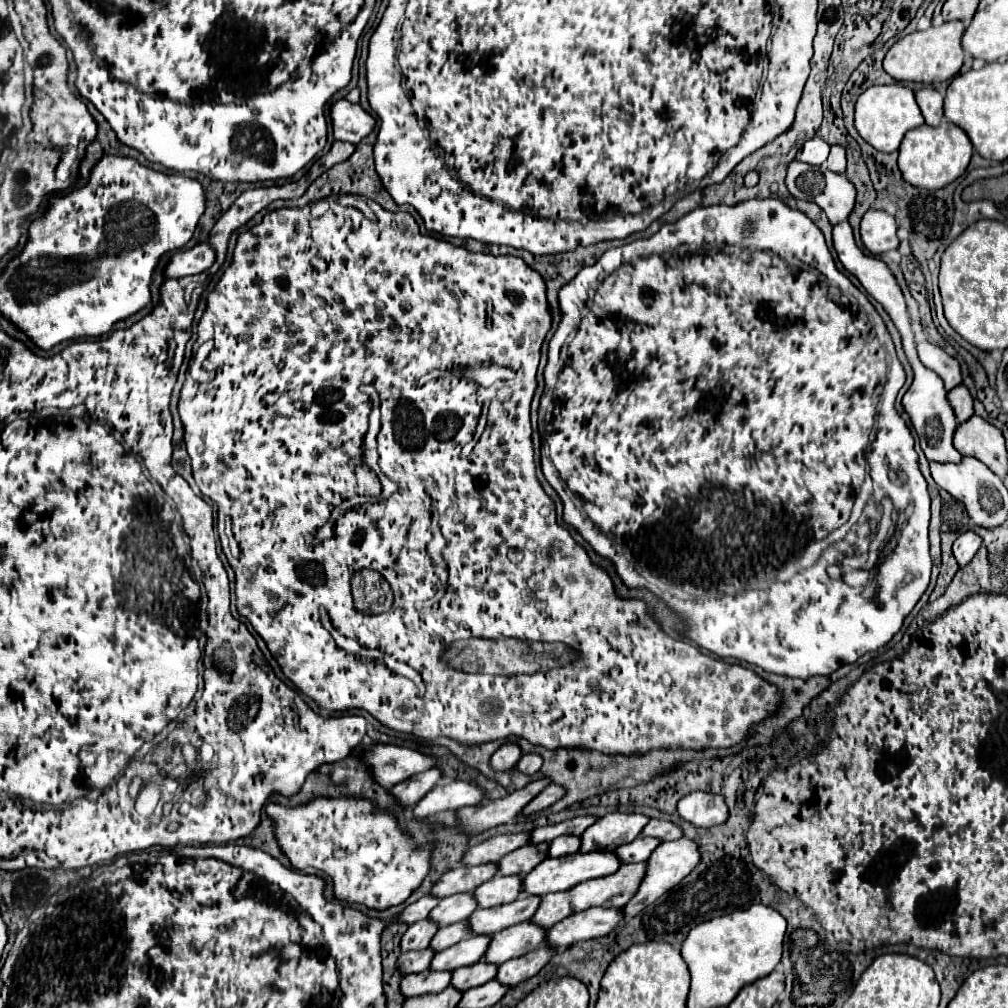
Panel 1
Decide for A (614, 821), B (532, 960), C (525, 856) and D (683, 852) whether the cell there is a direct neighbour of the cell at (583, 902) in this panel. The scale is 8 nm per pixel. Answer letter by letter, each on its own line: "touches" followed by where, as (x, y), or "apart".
A: apart
B: apart
C: apart
D: touches (638, 885)

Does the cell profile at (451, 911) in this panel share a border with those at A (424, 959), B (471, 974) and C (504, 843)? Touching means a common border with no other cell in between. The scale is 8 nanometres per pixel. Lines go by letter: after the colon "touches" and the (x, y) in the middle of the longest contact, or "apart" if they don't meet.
A: apart
B: apart
C: apart

